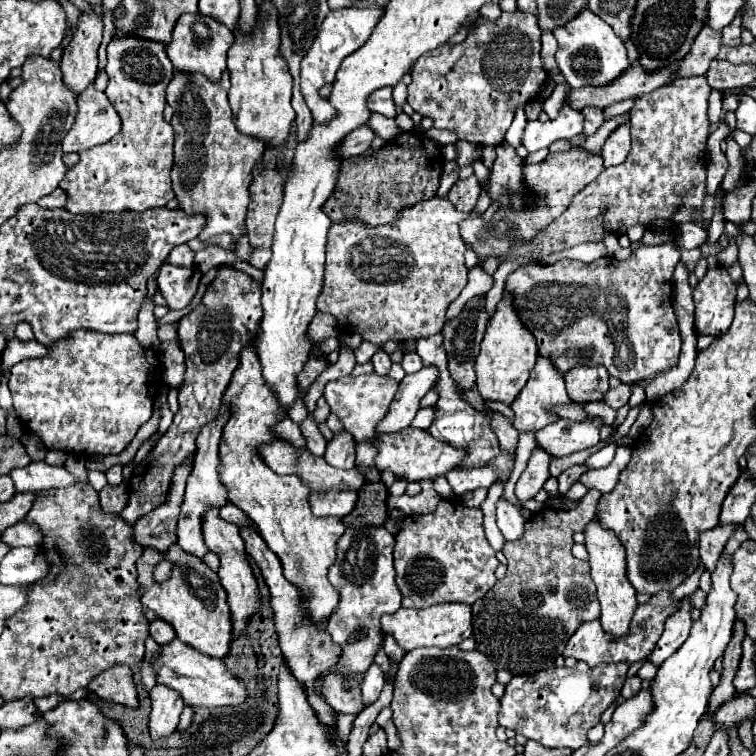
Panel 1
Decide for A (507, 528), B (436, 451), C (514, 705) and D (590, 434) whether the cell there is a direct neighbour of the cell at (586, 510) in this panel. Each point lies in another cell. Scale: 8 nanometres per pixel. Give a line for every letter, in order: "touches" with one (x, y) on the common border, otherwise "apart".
A: touches (521, 537)
B: apart
C: touches (534, 672)
D: apart

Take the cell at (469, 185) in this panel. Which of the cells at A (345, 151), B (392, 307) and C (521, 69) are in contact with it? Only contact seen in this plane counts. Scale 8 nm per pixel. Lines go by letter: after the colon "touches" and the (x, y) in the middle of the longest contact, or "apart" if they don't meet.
A: apart
B: touches (456, 208)
C: apart

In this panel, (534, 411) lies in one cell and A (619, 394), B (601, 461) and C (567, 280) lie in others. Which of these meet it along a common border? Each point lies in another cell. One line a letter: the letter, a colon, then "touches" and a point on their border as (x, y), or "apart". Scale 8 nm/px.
A: apart
B: apart
C: touches (552, 363)

